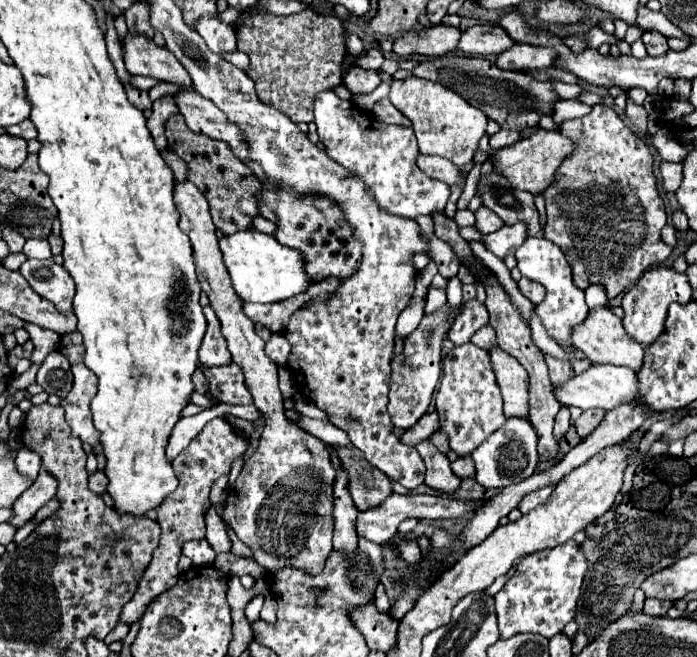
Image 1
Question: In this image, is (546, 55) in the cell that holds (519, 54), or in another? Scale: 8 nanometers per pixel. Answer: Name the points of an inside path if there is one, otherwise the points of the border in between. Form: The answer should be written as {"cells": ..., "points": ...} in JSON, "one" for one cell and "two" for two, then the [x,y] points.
{"cells":"one","points":[[541,54]]}

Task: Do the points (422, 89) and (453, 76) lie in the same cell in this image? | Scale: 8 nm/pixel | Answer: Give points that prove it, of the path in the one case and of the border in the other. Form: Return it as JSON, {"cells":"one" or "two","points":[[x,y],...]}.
{"cells":"two","points":[[413,75],[444,84],[447,88],[454,90],[459,96],[462,96],[469,104],[472,104],[475,108],[480,108],[488,120]]}

